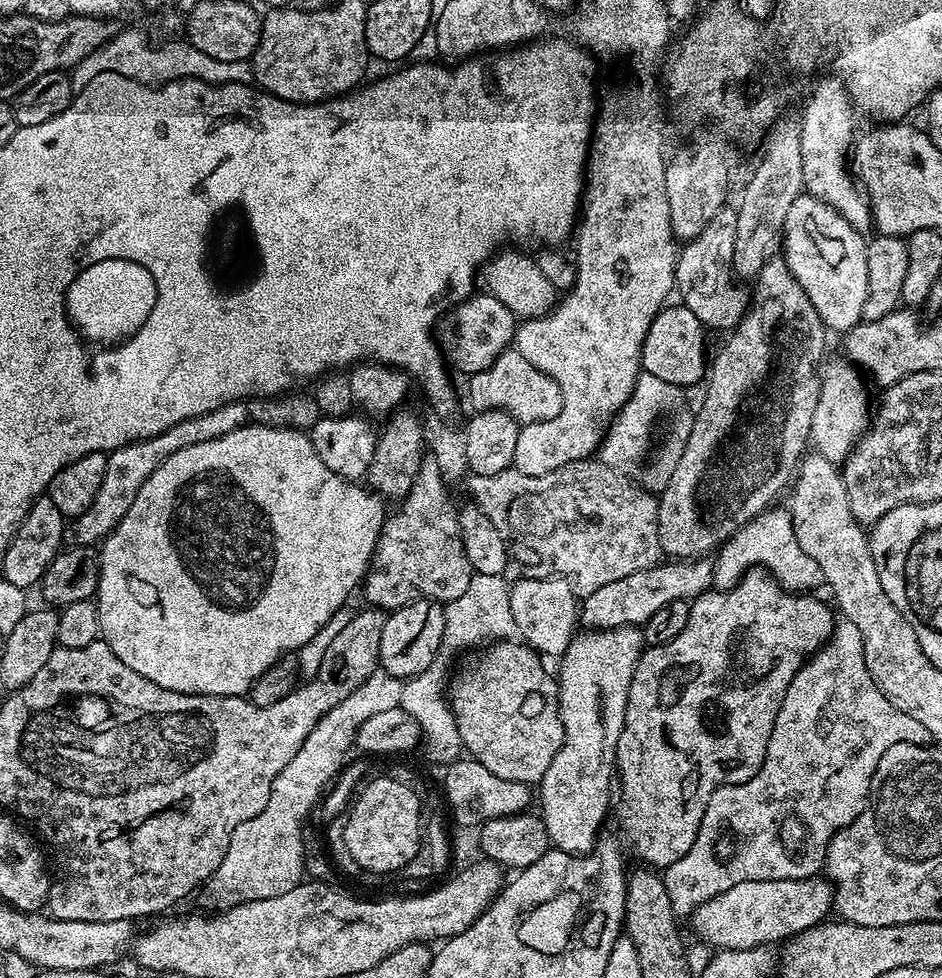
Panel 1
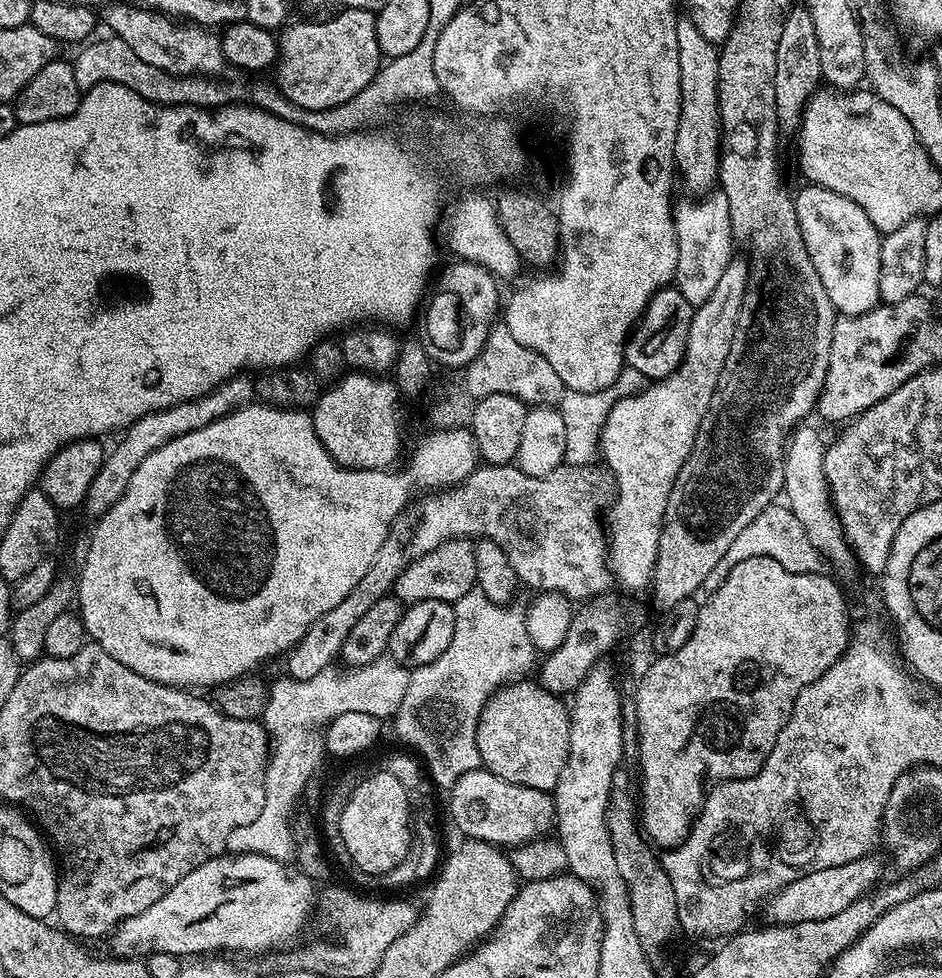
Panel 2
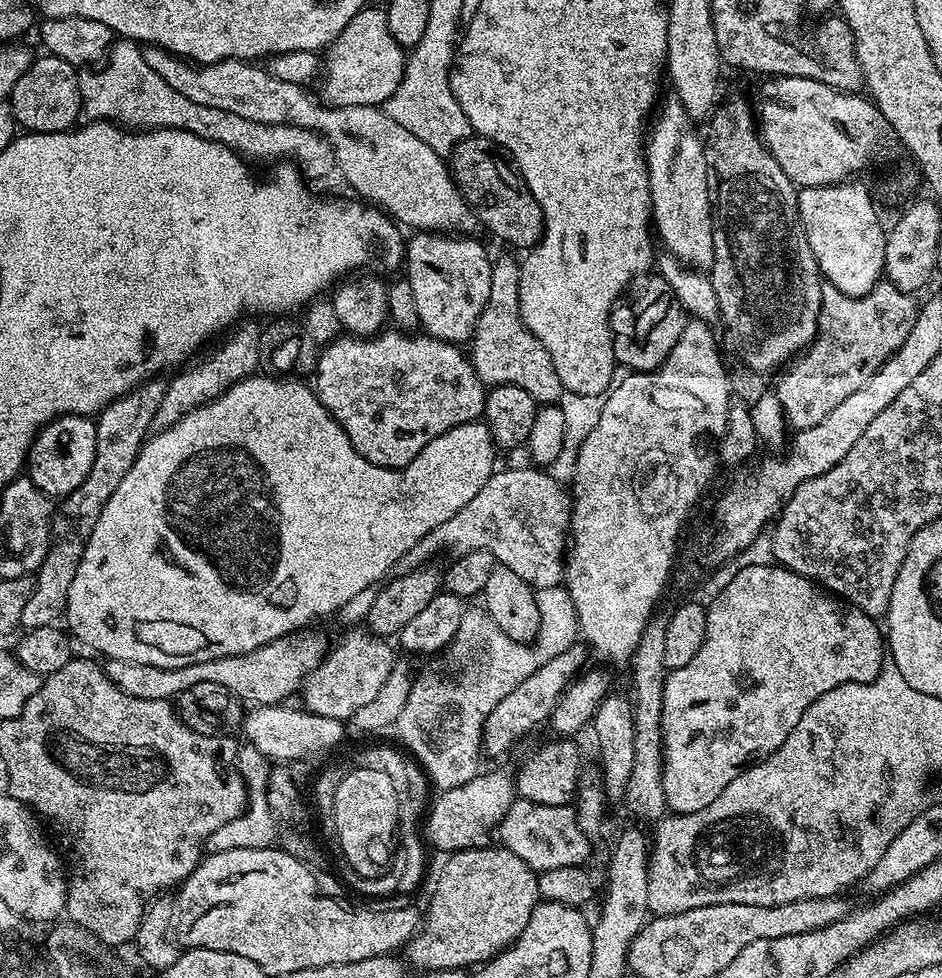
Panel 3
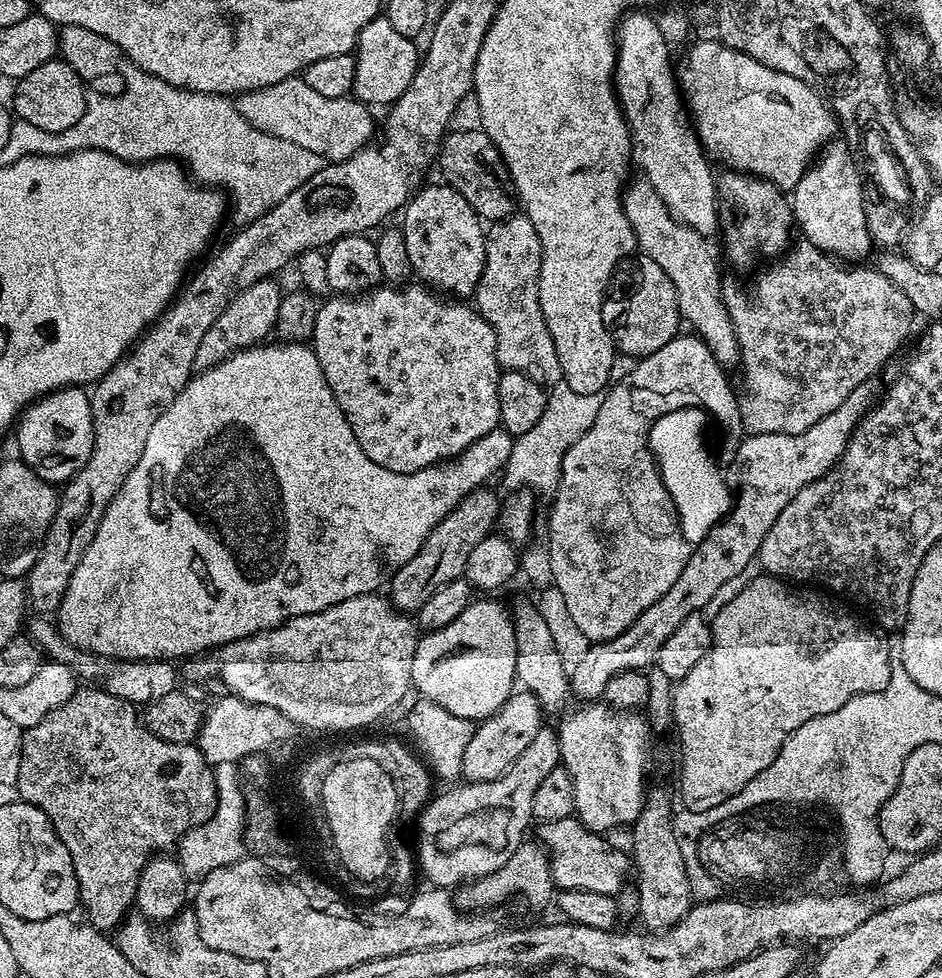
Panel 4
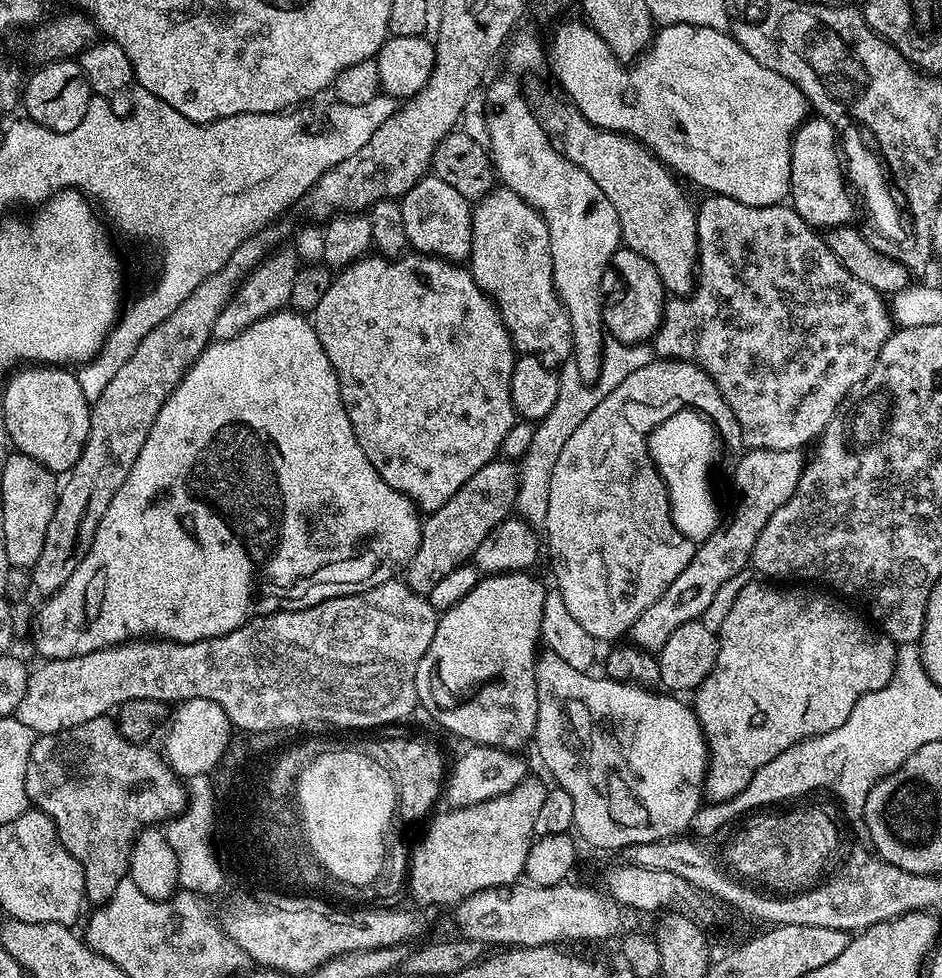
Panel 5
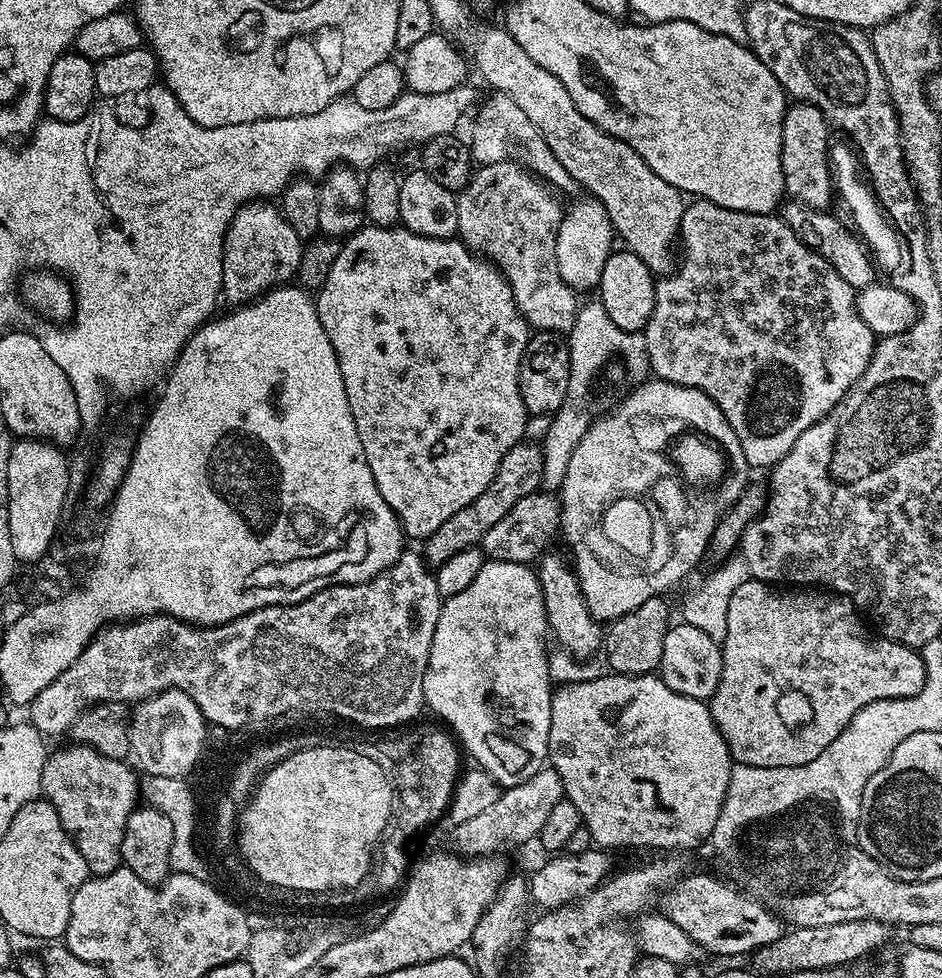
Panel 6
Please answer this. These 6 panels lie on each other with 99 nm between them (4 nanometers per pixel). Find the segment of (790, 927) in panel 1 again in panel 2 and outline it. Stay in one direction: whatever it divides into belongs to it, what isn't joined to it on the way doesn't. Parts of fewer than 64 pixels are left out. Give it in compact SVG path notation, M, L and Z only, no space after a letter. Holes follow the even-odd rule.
M869 854L855 860L854 862L846 862L842 866L830 866L826 870L818 870L817 872L807 872L802 878L790 882L785 888L772 893L763 901L764 916L769 925L778 924L797 924L798 922L822 922L822 918L831 918L832 915L838 914L841 910L846 910L846 906L850 906L855 900L869 895L873 891L876 879L880 876L880 864L875 860L875 855Z

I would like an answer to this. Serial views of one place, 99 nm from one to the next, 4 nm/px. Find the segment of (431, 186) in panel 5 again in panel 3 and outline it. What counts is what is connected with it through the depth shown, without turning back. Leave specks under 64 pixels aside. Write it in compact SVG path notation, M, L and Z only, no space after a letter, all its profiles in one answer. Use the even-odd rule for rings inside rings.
M417 231L413 240L406 244L406 279L410 282L410 290L414 293L414 303L418 306L420 328L425 333L451 344L463 345L471 341L476 331L476 323L486 306L486 298L490 298L490 274L493 257L473 237L468 234L445 234L442 232Z

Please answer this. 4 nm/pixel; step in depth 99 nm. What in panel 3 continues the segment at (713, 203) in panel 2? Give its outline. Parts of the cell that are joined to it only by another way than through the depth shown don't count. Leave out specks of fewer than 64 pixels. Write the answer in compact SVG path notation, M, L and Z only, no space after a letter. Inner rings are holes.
M674 94L669 100L659 105L650 124L650 135L646 140L644 161L648 163L650 194L652 195L652 219L655 233L664 239L664 244L671 255L676 256L690 268L697 270L711 269L714 262L714 238L712 237L712 197L708 195L706 178L705 141L696 137L697 125L684 108L684 103Z

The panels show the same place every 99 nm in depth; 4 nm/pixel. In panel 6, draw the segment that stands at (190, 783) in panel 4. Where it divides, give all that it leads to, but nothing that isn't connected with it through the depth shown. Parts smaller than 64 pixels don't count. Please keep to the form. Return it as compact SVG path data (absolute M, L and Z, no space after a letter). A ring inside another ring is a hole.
M69 743L69 748L60 748L49 755L44 762L40 778L40 791L43 799L54 806L62 826L68 835L76 841L82 858L86 858L86 866L92 876L105 876L121 867L120 847L126 830L126 822L130 814L136 811L142 796L142 784L123 763L123 759L115 756L104 756L98 750L89 748L87 744Z

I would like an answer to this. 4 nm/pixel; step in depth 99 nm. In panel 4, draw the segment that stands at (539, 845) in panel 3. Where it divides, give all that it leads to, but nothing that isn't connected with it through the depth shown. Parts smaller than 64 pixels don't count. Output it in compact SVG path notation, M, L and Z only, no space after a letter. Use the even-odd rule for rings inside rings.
M575 815L550 820L539 827L538 840L552 863L552 882L557 889L590 890L594 894L616 896L625 887L624 879L630 876L630 856L625 849L623 852L601 833L591 832Z

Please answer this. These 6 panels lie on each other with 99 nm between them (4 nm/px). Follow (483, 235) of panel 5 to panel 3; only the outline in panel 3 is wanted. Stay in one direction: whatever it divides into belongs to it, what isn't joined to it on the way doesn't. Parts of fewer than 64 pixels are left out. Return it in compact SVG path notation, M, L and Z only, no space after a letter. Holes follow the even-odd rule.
M497 255L492 261L490 298L486 298L486 306L476 323L476 331L472 333L470 359L484 385L522 386L522 390L526 390L526 394L530 394L537 405L556 406L566 389L562 386L562 378L558 378L558 370L554 370L554 362L546 346L542 346L542 342L538 342L538 338L534 338L534 334L522 322L518 302L519 281L520 260Z

